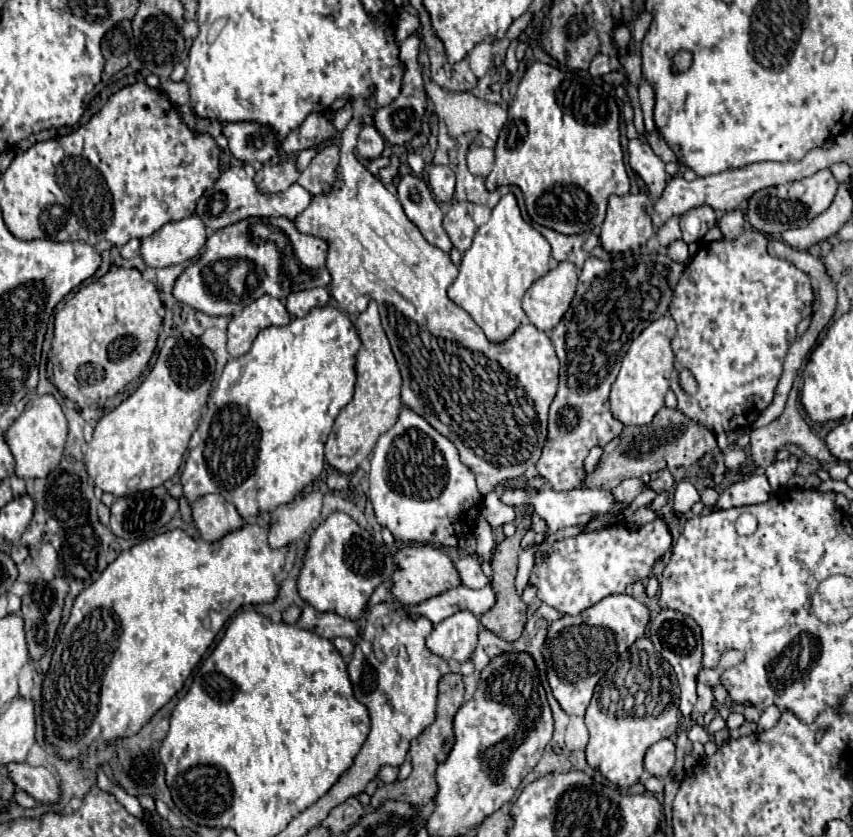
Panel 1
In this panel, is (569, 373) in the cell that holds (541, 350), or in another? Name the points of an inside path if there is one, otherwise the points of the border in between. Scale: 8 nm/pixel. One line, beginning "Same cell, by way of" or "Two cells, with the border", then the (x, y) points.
Two cells, with the border (547, 332), (550, 341), (552, 341), (552, 345), (554, 346), (560, 364), (558, 390), (550, 407)

